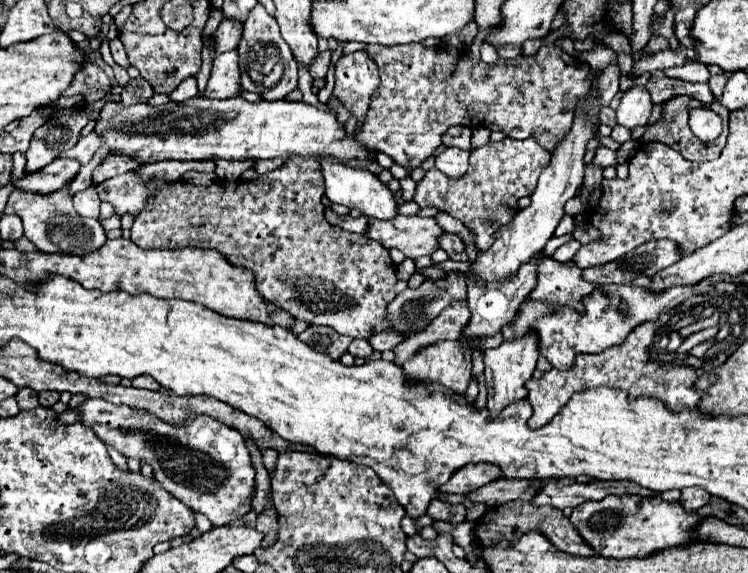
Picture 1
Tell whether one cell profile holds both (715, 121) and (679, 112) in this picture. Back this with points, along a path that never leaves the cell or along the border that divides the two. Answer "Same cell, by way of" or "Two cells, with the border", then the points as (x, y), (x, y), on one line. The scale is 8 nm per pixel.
Two cells, with the border (702, 105), (701, 107), (693, 108), (689, 112), (688, 123), (691, 127), (691, 130), (693, 131), (693, 134), (695, 134), (695, 136), (697, 137)

